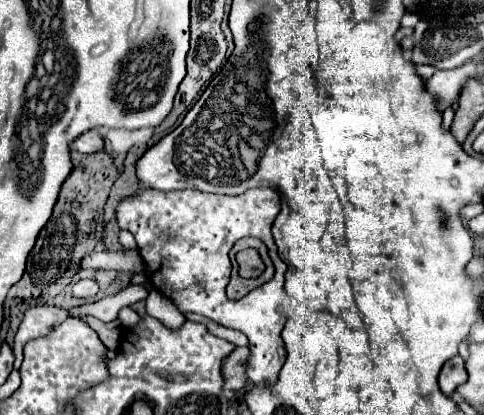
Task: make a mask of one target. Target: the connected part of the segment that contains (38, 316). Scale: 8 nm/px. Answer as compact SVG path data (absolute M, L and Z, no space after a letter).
M33 306L25 312L25 318L19 326L19 332L15 334L15 342L13 342L13 354L15 354L15 370L19 370L21 360L23 360L23 346L39 336L45 336L51 328L59 326L65 318L69 318L71 314L65 308L59 306Z

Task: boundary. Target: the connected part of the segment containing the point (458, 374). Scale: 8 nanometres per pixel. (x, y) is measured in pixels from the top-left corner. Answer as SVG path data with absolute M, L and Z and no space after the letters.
M453 356L451 360L447 360L439 372L439 388L445 396L451 396L457 386L461 386L463 380L463 372L465 372L465 362L461 356Z

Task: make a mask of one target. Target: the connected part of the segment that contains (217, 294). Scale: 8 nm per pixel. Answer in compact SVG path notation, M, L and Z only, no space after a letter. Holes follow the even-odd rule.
M251 188L239 196L217 196L199 190L143 190L123 198L117 206L117 224L121 230L129 230L135 236L145 262L145 276L155 290L169 298L181 314L195 312L225 328L247 334L251 348L247 376L255 386L275 384L287 358L281 338L289 310L289 296L283 288L287 266L277 256L271 236L271 224L277 214L279 194L271 188ZM241 236L255 236L267 244L275 264L275 276L257 290L251 290L245 298L229 300L225 298L225 290L215 286L219 282L205 280L205 268L215 268L215 258L229 254L231 242L241 240Z

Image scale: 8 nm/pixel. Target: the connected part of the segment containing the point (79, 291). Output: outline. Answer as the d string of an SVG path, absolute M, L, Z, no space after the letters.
M93 278L79 280L73 286L73 296L77 296L77 298L93 298L93 296L97 296L97 292L99 292L99 284Z

